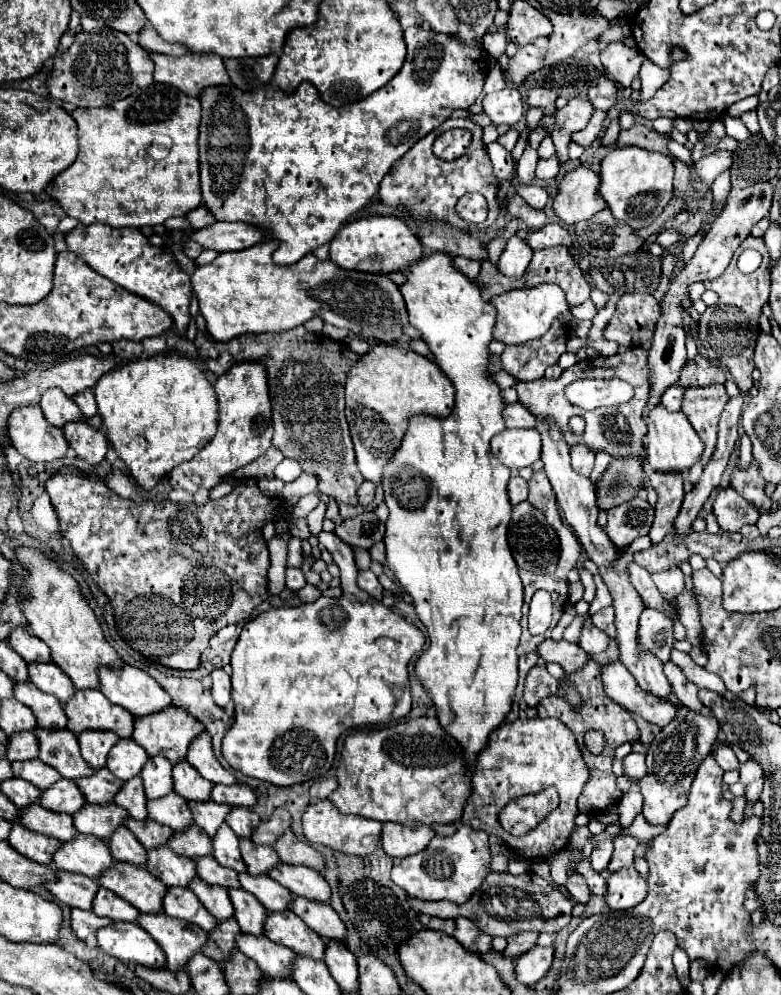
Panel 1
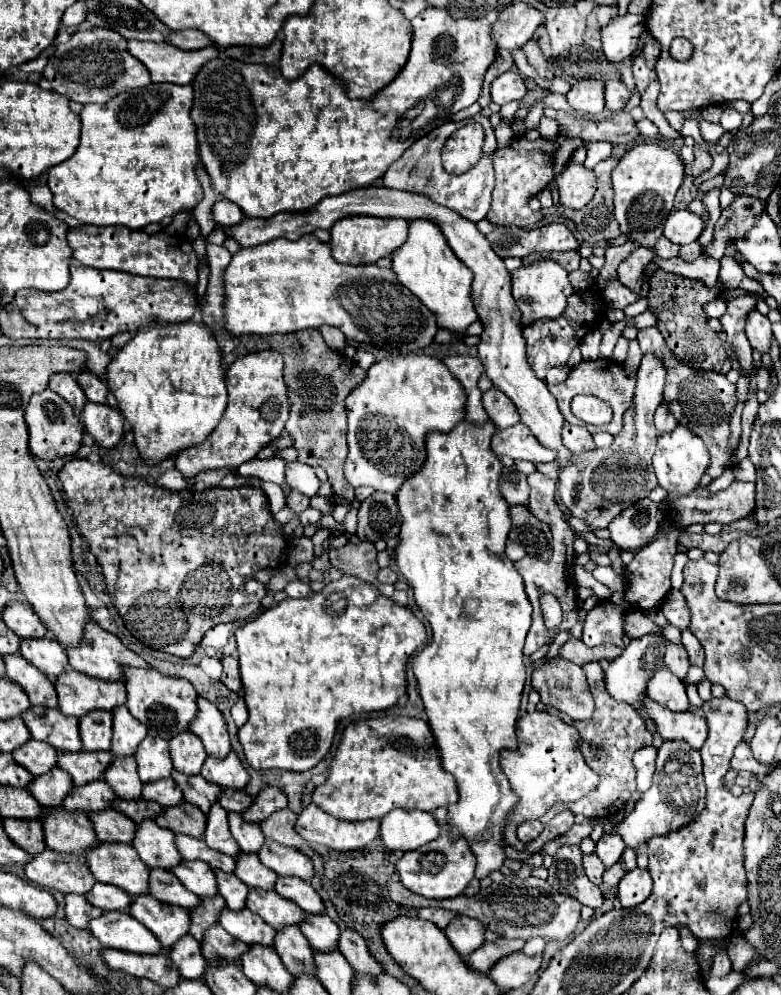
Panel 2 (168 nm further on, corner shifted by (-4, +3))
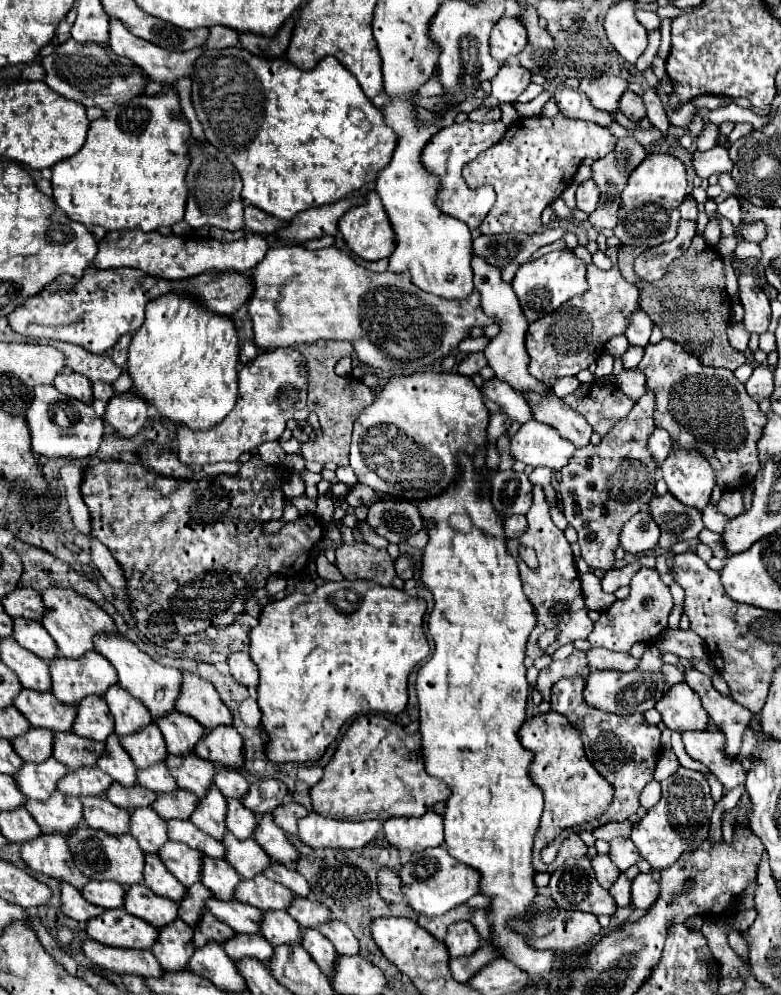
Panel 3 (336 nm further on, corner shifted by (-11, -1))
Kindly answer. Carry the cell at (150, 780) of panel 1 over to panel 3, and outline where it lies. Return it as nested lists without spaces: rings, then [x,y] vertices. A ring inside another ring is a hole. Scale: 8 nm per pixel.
[[[150,723],[148,729],[140,729],[140,733],[132,737],[118,737],[118,739],[132,757],[136,767],[148,767],[156,761],[162,761],[168,753],[164,737],[154,723]]]

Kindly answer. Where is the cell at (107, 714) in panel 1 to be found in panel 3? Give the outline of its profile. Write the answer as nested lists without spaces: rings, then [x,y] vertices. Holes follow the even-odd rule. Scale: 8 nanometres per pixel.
[[[96,651],[80,659],[54,657],[48,667],[52,673],[52,693],[62,703],[78,703],[88,695],[104,695],[118,681],[112,663]]]

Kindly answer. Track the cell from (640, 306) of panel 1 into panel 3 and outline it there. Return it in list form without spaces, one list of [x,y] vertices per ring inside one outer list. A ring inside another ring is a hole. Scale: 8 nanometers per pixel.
[[[680,219],[676,237],[664,245],[658,245],[658,247],[652,247],[652,249],[646,249],[644,253],[640,253],[634,261],[634,271],[640,277],[644,277],[646,281],[654,281],[656,277],[664,277],[668,265],[690,247],[690,243],[696,235],[698,235],[696,221]]]

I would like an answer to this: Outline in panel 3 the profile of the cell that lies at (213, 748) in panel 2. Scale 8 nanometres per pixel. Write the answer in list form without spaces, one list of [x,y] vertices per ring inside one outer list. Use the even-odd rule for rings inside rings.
[[[184,671],[180,697],[176,697],[176,709],[194,717],[204,729],[214,729],[216,725],[232,723],[230,709],[224,705],[214,685],[202,677]]]

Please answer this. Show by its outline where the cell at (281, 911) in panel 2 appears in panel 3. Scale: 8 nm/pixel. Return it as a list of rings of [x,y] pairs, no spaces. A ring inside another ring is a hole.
[[[260,875],[252,877],[252,881],[242,879],[240,885],[236,885],[234,897],[242,903],[256,905],[258,909],[266,911],[266,909],[288,909],[294,893],[288,887],[276,881],[268,881],[268,877]]]

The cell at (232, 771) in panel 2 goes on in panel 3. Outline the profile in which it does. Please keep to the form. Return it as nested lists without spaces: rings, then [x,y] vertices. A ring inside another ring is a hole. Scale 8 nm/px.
[[[220,725],[212,733],[204,733],[204,741],[196,745],[196,755],[226,767],[242,767],[242,737],[232,725]]]

